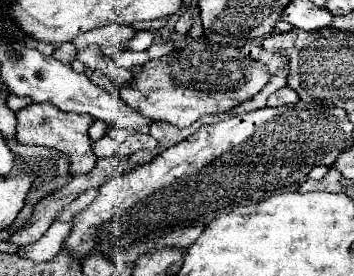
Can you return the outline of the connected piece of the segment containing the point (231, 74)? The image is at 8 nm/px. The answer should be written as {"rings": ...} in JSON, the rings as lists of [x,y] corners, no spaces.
{"rings":[[[190,40],[184,48],[176,48],[164,58],[158,60],[148,60],[132,78],[132,82],[124,84],[118,88],[118,94],[124,98],[124,102],[140,112],[146,118],[152,120],[166,120],[178,128],[186,128],[192,122],[196,122],[204,114],[218,114],[224,110],[230,110],[232,106],[252,98],[258,94],[264,84],[268,82],[268,74],[264,72],[262,64],[246,58],[236,46],[220,46],[212,42],[202,42],[202,40]]]}

